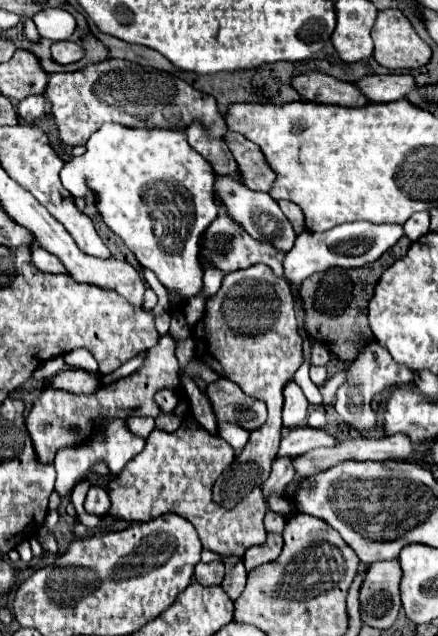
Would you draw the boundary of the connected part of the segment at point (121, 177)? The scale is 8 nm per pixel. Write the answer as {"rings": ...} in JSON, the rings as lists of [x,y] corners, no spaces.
{"rings":[[[104,123],[86,143],[86,153],[70,157],[60,173],[62,185],[74,197],[94,195],[96,211],[102,221],[124,239],[128,249],[136,255],[142,267],[156,273],[160,283],[176,291],[184,301],[202,289],[202,267],[196,259],[202,231],[216,219],[218,209],[214,203],[214,173],[204,157],[200,157],[180,131],[154,131],[154,129],[126,129]]]}

